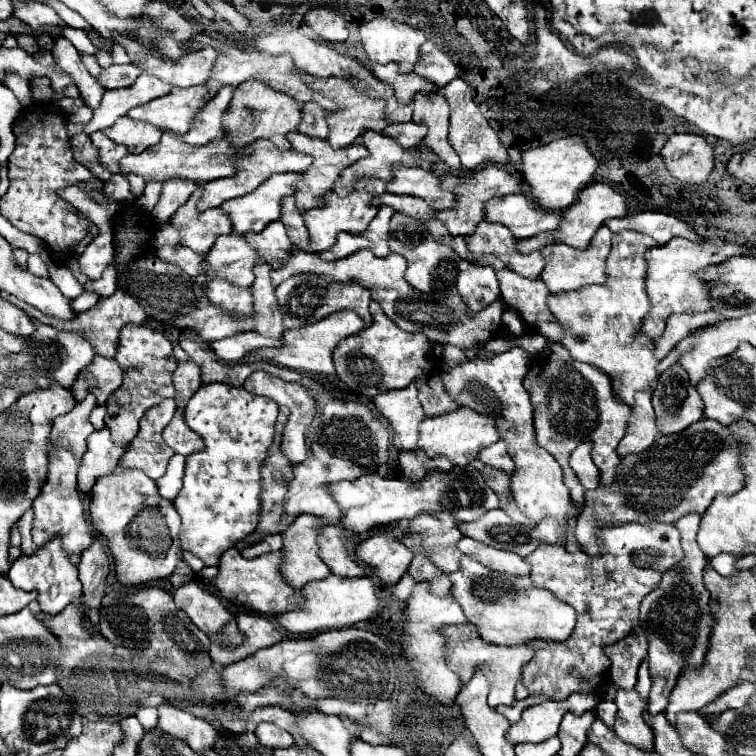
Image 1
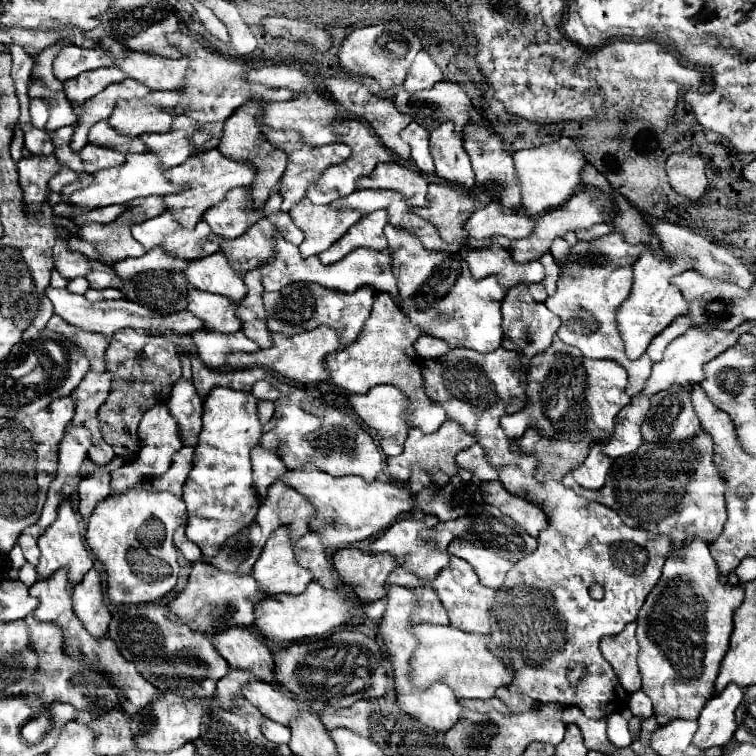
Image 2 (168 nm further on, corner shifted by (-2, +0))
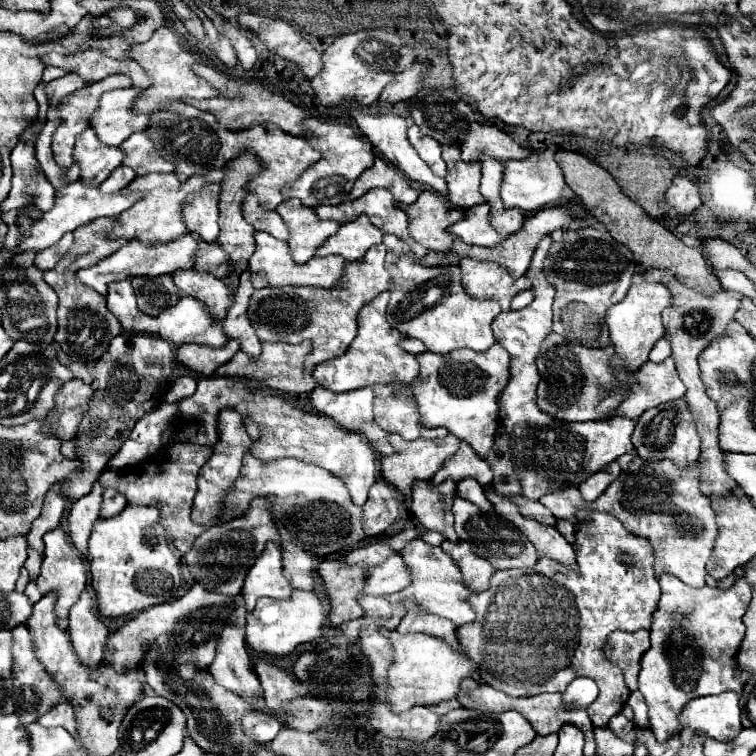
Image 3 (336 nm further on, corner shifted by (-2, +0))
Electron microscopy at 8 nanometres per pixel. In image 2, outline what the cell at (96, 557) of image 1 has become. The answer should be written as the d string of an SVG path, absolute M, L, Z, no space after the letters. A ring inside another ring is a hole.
M91 568L83 580L73 590L73 610L77 618L83 622L83 626L93 636L103 636L107 630L107 624L111 620L109 608L105 604L103 594L103 580L101 572L97 568Z

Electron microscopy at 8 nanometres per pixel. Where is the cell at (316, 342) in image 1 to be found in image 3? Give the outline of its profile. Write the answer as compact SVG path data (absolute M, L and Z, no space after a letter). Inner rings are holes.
M301 342L295 346L285 346L285 344L263 344L263 352L259 360L249 358L243 352L237 352L233 356L231 362L223 364L215 374L217 376L227 376L227 378L247 378L247 380L255 380L259 386L265 388L273 388L273 390L281 390L287 394L307 394L311 392L317 382L313 380L311 374L305 372L305 356L311 352L311 344L309 342Z

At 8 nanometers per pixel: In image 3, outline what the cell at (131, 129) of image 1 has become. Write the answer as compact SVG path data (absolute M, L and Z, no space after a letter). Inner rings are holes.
M83 130L75 142L73 162L79 164L81 174L79 180L87 182L89 186L99 186L111 170L115 170L123 160L123 152L113 146L103 146L95 138L93 130Z

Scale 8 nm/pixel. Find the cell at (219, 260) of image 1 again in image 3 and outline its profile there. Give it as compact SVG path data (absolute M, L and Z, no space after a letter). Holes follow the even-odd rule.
M177 270L173 274L173 282L179 288L181 294L191 296L207 306L207 312L215 320L223 320L233 296L225 282L209 272L197 272L197 270Z

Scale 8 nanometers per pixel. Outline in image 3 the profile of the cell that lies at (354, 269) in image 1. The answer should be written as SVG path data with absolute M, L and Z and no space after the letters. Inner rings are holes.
M255 232L255 252L249 260L249 272L251 272L251 282L255 288L265 288L265 286L319 286L319 288L331 288L339 280L339 274L343 274L343 258L339 256L315 256L307 264L297 264L291 260L289 246L283 240L273 238L267 232Z

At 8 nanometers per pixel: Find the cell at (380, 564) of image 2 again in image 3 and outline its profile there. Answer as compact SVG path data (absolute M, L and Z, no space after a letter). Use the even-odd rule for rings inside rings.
M323 560L317 566L317 574L323 580L325 594L331 602L329 626L337 628L349 620L361 616L357 598L365 586L365 574L359 566L347 566L341 560Z

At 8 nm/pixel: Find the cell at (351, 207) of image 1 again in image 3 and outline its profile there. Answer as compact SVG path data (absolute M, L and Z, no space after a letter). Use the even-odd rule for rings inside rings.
M295 198L281 202L275 208L275 212L281 214L283 222L289 228L287 244L289 244L293 260L299 264L305 264L309 258L313 258L321 242L333 236L341 226L339 222L333 222L333 220L315 218L313 208L303 206Z

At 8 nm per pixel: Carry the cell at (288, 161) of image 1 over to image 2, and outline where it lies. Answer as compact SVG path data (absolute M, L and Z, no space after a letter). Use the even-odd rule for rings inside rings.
M217 148L202 154L195 154L191 158L187 158L185 164L179 164L179 166L167 170L167 178L171 178L173 182L189 186L187 190L183 190L179 194L165 196L167 198L167 210L171 210L175 214L175 218L179 218L179 222L183 222L183 226L195 228L195 224L201 220L205 210L219 204L229 190L239 188L239 186L249 188L255 182L255 176L257 176L257 170L251 162L225 158Z

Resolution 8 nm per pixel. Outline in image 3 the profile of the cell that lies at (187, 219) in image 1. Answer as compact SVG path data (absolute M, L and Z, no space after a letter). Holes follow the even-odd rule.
M187 234L181 236L177 240L171 242L161 242L161 244L143 244L139 240L131 240L125 246L121 246L117 252L113 252L111 256L99 260L97 264L91 264L87 268L81 268L77 272L77 276L91 288L95 288L99 294L107 294L107 286L115 280L125 280L125 278L133 278L133 276L159 276L159 274L173 274L175 270L185 270L189 266L193 266L193 254L195 254L195 240Z

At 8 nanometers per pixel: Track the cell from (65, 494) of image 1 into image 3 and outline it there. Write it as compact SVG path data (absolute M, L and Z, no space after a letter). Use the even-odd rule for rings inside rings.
M57 528L53 532L45 534L45 558L43 558L43 566L41 566L41 574L35 580L37 588L41 594L47 592L57 592L57 602L55 602L55 614L61 620L61 624L65 624L67 616L69 616L69 608L79 600L81 592L87 586L87 570L85 570L85 562L75 554L73 546L67 540L67 534Z

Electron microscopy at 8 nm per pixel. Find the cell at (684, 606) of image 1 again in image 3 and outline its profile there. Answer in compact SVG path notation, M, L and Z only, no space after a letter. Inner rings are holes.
M661 576L661 600L659 608L653 614L653 626L651 626L651 648L641 658L641 672L639 672L639 692L645 698L645 704L649 708L649 728L659 738L659 742L667 742L667 738L675 736L679 732L679 712L683 706L699 696L709 694L721 694L727 690L741 692L749 674L739 670L735 656L739 652L741 640L745 636L745 624L743 614L751 602L751 588L745 582L745 578L739 578L733 588L719 590L719 588L691 588L683 584L675 576Z

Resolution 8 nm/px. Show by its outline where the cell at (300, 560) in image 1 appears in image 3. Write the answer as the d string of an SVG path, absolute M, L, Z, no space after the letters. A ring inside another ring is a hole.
M267 542L265 550L257 558L255 566L245 576L245 584L241 596L245 600L247 612L255 608L255 602L261 596L269 596L275 600L287 600L291 596L291 586L283 578L283 564L281 564L281 550L277 544Z

